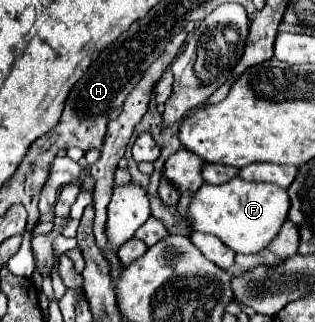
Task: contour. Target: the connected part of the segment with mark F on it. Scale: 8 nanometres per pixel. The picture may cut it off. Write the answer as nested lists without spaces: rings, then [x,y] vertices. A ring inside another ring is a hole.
[[[232,178],[230,182],[220,186],[202,184],[192,196],[192,204],[186,210],[186,218],[190,222],[192,232],[214,234],[236,254],[256,254],[274,240],[288,216],[288,208],[290,198],[284,188],[266,182],[252,184],[240,178]]]

